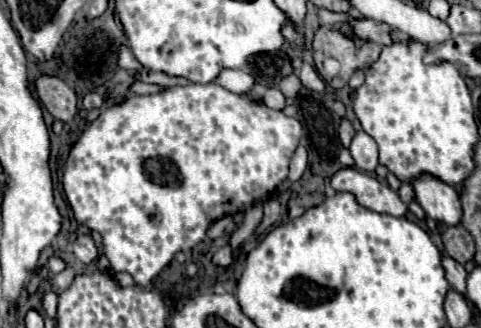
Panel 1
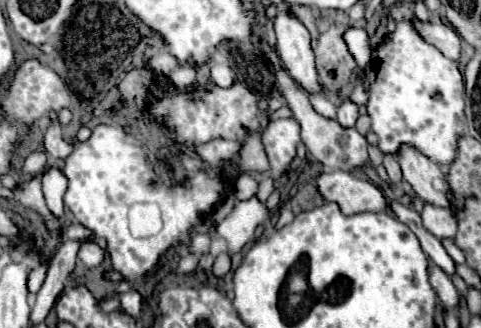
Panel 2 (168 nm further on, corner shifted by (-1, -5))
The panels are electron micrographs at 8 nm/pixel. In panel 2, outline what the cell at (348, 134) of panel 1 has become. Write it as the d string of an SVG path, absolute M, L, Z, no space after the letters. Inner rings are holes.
M345 100L337 108L337 120L341 122L341 126L355 126L357 116L359 116L359 106L353 100Z

